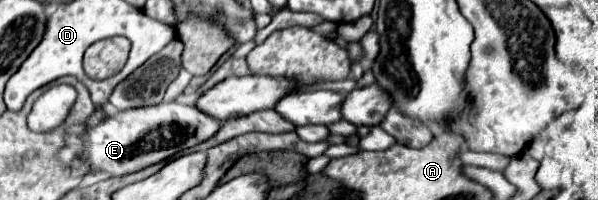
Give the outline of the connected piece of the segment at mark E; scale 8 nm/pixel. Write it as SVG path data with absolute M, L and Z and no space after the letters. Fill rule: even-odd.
M171 101L171 103L153 105L153 107L137 107L137 109L119 111L107 117L101 125L93 129L85 129L83 141L85 141L87 163L91 167L91 173L103 171L107 175L121 177L137 169L149 167L153 163L171 159L173 155L207 141L217 131L219 131L219 123L211 115L205 115L197 107Z

